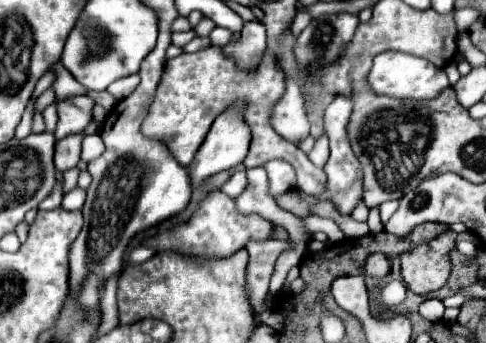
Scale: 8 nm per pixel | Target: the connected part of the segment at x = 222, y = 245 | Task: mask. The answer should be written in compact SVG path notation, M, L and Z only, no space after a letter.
M222 191L210 193L198 207L198 211L190 217L188 223L178 225L170 231L158 233L148 241L148 245L158 251L176 251L176 253L192 253L202 257L228 257L234 251L242 249L248 239L268 239L270 221L260 215L240 215L234 207L234 199L230 199Z

